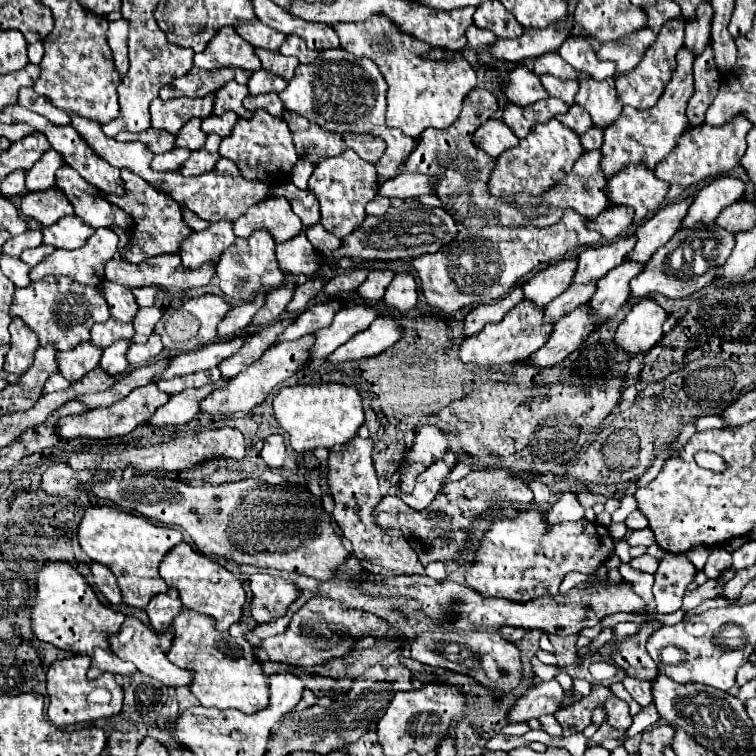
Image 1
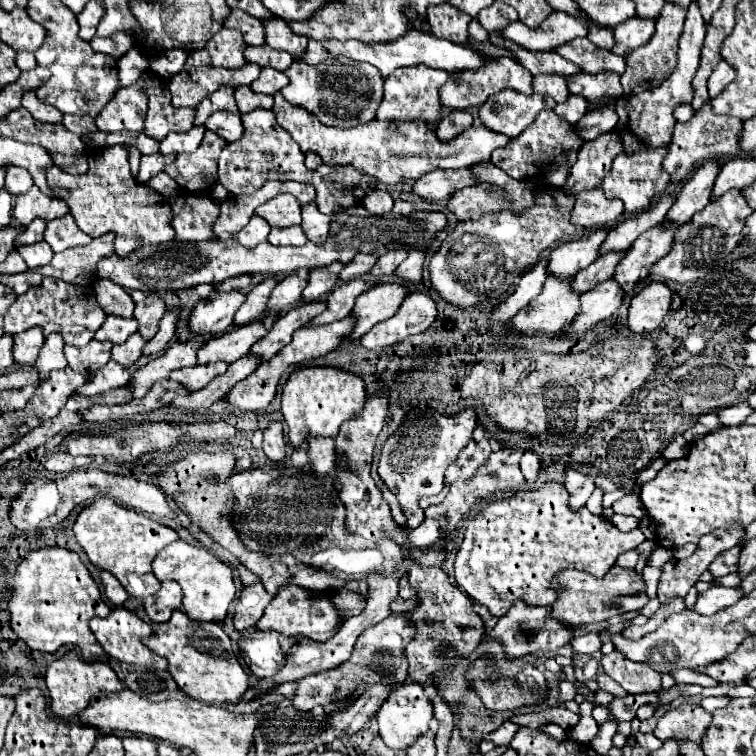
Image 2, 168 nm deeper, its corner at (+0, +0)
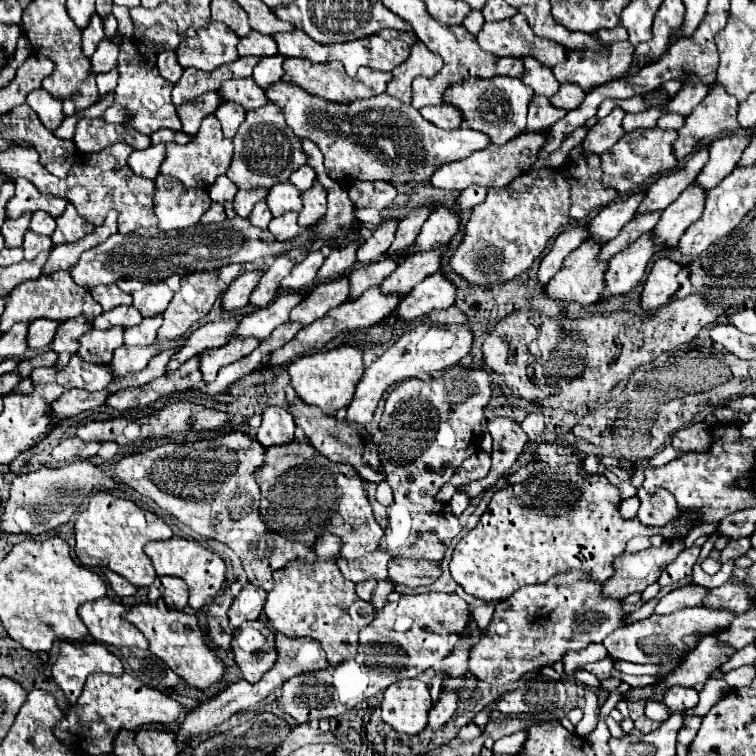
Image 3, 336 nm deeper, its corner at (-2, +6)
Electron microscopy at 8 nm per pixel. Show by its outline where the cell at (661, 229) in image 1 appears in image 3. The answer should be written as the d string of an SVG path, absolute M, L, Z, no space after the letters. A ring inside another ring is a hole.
M726 136L718 138L708 146L710 160L698 174L696 182L698 186L708 192L720 184L722 178L726 178L734 170L734 162L738 162L738 156L742 156L742 148L750 142L750 136Z

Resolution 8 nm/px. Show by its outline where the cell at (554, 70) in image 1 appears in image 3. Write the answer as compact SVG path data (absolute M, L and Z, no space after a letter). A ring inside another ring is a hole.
M514 14L512 18L500 22L484 22L482 32L478 32L476 38L484 50L498 56L532 56L550 68L566 60L566 48L554 44L552 40L542 40L536 36L522 14Z

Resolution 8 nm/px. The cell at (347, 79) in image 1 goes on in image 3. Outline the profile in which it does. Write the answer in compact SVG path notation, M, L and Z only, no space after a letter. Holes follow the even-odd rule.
M286 58L284 60L284 82L290 82L290 84L298 84L302 90L306 90L308 94L314 94L314 96L320 96L324 100L330 100L330 102L354 102L354 100L368 100L370 96L378 96L386 90L386 84L390 82L392 74L388 72L378 72L378 70L372 70L368 66L360 68L356 76L348 76L344 66L340 62L326 62L326 64L314 64L306 58Z

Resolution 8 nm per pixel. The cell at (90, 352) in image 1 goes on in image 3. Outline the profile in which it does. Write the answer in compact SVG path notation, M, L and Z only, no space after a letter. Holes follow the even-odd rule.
M110 328L110 330L90 330L80 338L78 356L84 362L94 364L108 364L110 356L116 348L122 346L122 332L124 328Z

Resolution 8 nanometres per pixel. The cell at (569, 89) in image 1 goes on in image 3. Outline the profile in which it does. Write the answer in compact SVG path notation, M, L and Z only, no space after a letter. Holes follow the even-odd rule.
M524 58L524 68L526 68L526 76L522 78L522 82L530 86L534 94L552 98L558 92L560 82L554 78L550 66L544 66L534 58Z

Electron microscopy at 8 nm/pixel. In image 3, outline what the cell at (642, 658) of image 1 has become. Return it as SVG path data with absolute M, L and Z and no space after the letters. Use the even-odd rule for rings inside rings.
M696 546L686 548L682 554L678 554L678 558L676 558L676 560L666 568L666 572L660 576L660 580L658 580L660 588L670 586L670 584L676 584L676 582L684 580L686 576L690 576L692 566L696 564L698 556L700 556L700 548L696 548Z

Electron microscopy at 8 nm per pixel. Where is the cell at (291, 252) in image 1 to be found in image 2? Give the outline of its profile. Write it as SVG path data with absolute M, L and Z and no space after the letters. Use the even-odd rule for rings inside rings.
M290 226L284 230L272 228L268 234L268 242L276 244L276 246L302 246L302 244L306 244L306 240L308 238L304 236L300 226Z

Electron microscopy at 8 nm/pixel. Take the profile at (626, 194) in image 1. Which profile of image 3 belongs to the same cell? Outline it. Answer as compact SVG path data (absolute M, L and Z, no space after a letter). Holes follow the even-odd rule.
M650 128L650 130L634 130L630 134L624 134L622 140L618 140L610 150L606 150L600 156L602 166L602 182L606 188L616 188L622 196L630 196L642 188L646 188L654 178L674 172L678 168L678 162L672 154L672 144L676 140L676 130L662 130L662 128Z

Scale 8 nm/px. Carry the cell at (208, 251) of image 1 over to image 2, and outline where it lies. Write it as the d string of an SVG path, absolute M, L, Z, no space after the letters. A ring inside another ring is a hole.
M178 192L176 198L170 198L170 208L172 208L172 228L178 240L198 242L198 240L216 238L212 232L212 222L218 218L220 210L218 210L218 204L210 200L208 196L194 196L188 192Z

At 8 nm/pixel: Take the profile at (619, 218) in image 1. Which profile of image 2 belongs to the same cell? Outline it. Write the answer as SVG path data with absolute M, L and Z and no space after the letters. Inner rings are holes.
M592 188L576 194L576 206L572 210L572 224L584 228L616 224L624 206L620 200L608 200L602 188Z

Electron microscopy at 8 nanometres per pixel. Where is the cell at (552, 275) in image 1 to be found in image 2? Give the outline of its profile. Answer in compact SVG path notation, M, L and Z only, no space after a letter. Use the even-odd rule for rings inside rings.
M608 228L596 230L586 238L566 242L566 244L560 244L558 248L554 248L550 252L548 272L554 274L556 278L572 278L576 272L590 266L600 254L604 234L608 234Z

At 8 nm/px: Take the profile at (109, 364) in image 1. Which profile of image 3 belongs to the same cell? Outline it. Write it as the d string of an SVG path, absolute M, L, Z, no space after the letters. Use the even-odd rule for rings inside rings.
M162 316L144 318L138 326L124 330L126 346L150 346L156 342L156 332L162 326Z

